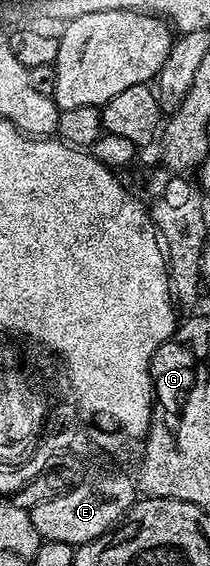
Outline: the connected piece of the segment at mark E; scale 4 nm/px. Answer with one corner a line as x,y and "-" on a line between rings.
112,477
92,484
91,487
80,488
79,492
73,492
71,495
44,500
41,504
32,506
30,511
34,530
38,530
41,541
53,540
79,546
88,544
117,527
137,499
128,487
128,481

